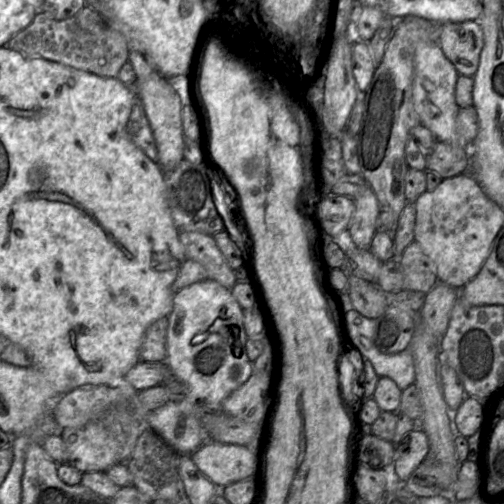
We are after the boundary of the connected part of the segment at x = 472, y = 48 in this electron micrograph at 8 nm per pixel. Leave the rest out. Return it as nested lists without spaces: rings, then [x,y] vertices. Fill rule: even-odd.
[[[479,21],[442,24],[439,45],[459,75],[474,77],[484,46]]]

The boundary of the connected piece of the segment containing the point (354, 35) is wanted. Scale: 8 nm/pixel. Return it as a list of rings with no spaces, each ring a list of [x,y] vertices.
[[[356,2],[349,23],[349,35],[352,45],[354,41],[358,40],[369,42],[386,17],[380,9]]]

